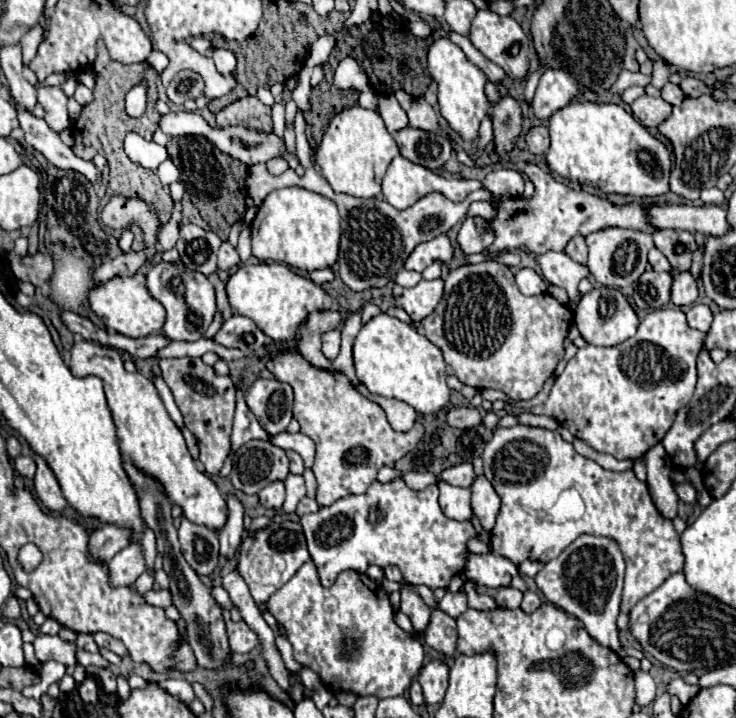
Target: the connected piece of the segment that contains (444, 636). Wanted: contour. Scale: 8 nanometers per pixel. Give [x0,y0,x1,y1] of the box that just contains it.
[414,586,456,654]

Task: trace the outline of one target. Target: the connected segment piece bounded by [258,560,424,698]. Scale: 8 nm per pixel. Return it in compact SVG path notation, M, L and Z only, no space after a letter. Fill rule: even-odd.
M308 560L268 602L258 604L260 612L270 612L286 630L288 642L294 648L294 660L312 668L330 690L352 690L358 696L374 694L378 698L402 696L406 686L422 668L424 650L420 640L400 630L394 622L394 608L382 586L374 584L366 574L344 570L332 588L322 588L316 576L316 566Z

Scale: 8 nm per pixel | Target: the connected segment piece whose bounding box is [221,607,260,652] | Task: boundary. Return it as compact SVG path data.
M223 607L221 609L226 621L226 630L228 630L228 640L230 640L232 652L250 652L250 650L254 650L260 644L256 632L246 622L232 622L230 611Z

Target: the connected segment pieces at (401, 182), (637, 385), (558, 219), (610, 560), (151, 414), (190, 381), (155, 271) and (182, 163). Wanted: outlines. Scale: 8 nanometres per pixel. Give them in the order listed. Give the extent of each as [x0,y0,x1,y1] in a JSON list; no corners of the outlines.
[[382,156,482,210],[532,308,704,460],[488,164,654,256],[536,534,624,652],[70,340,228,530],[160,358,236,474],[146,260,216,342],[168,136,246,242]]

